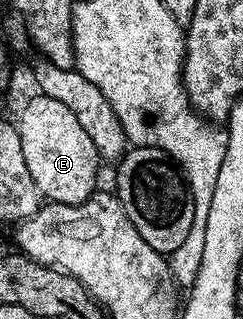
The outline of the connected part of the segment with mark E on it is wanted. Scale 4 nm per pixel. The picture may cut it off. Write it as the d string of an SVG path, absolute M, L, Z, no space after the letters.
M42 94L31 100L18 115L16 126L28 171L45 200L58 204L82 204L95 194L98 166L101 166L102 160L92 137L68 105Z

